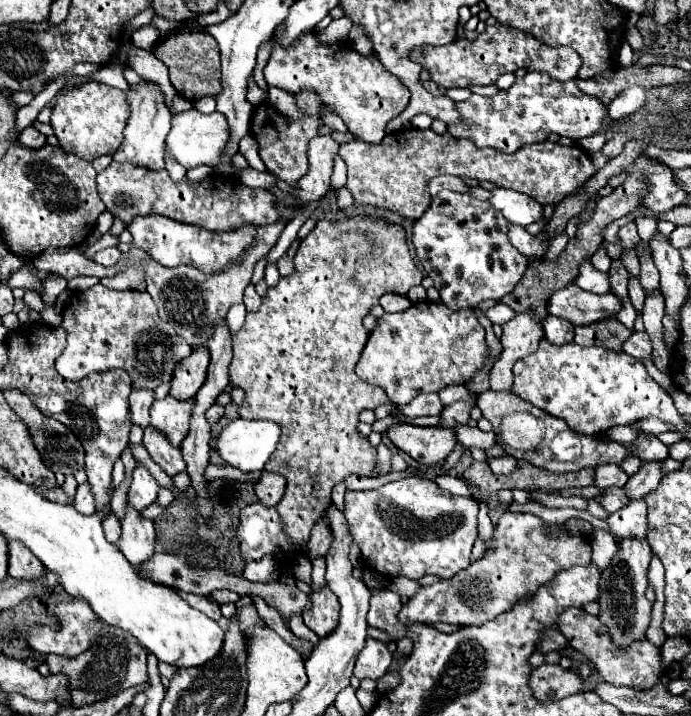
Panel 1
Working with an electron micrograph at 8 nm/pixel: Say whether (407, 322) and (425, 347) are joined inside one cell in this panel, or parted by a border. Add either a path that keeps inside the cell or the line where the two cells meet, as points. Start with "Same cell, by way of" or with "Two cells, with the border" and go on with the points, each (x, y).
Same cell, by way of (421, 347)

